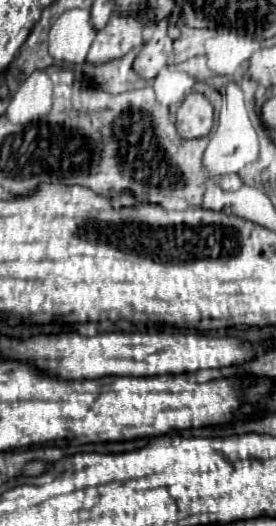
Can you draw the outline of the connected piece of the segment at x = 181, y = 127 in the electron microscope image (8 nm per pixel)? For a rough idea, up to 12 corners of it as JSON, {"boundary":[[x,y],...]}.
{"boundary":[[191,92],[177,114],[183,138],[207,136],[213,106]]}

